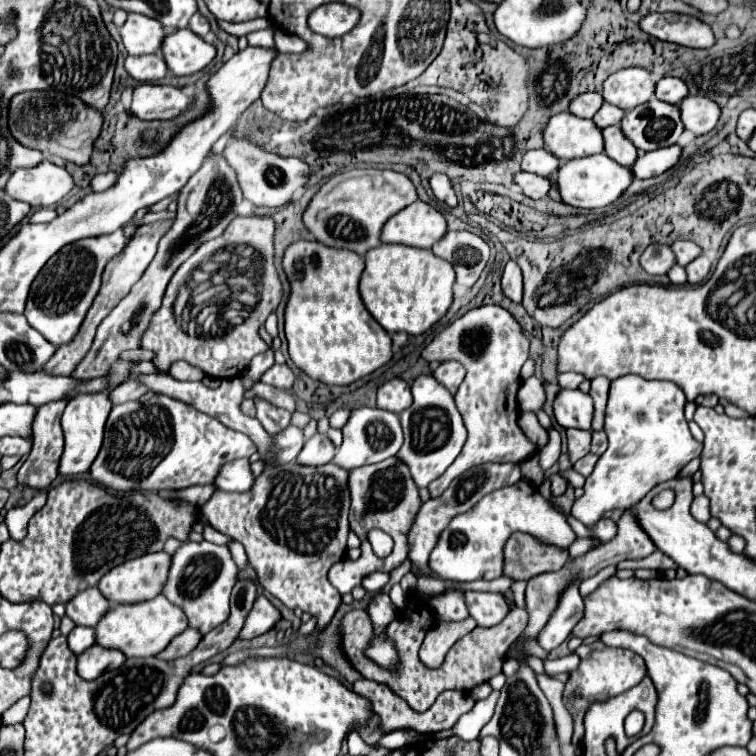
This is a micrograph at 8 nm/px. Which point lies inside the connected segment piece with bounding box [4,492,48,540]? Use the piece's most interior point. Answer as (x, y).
(17, 519)

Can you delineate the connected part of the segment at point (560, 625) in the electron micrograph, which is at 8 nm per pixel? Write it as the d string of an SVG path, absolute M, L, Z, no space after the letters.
M572 584L568 592L560 598L560 608L556 608L556 614L552 614L552 620L542 628L538 636L538 644L550 652L558 648L568 636L572 634L572 628L578 624L578 620L584 616L584 600L578 592L578 584Z

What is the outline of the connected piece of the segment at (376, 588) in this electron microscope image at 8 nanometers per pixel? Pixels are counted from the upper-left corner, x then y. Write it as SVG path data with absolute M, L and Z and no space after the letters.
M372 572L368 576L364 576L362 580L362 586L368 590L368 592L380 592L380 588L384 588L384 584L388 582L388 574L382 574L382 572Z

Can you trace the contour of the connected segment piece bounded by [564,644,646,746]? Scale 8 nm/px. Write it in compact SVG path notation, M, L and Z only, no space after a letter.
M580 646L576 650L576 654L580 656L580 666L578 670L570 672L570 678L566 682L566 690L564 690L564 704L570 710L570 714L574 716L574 744L580 746L582 744L582 716L588 708L588 704L592 702L604 702L612 696L618 696L626 690L630 690L632 686L640 684L642 678L646 676L646 664L644 660L630 652L630 650L622 650L622 648L608 648L608 646Z

